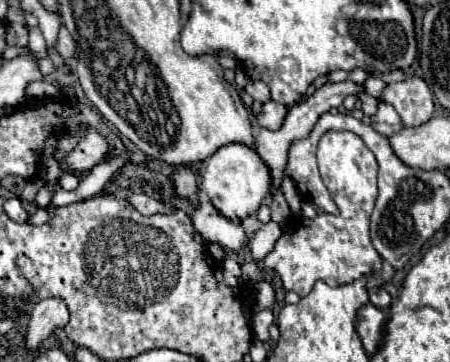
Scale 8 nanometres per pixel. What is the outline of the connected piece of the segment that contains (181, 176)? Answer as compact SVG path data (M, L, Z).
M179 166L175 176L173 176L173 188L183 198L195 198L197 196L197 188L199 188L197 172L193 172L193 170L185 168L185 166Z

